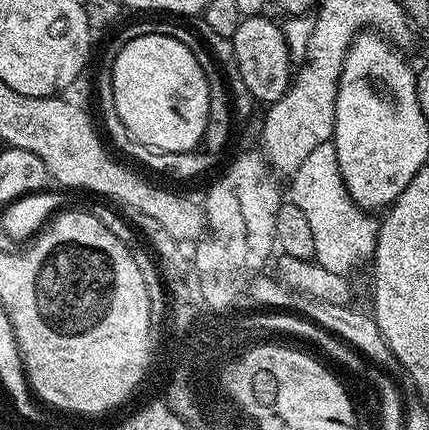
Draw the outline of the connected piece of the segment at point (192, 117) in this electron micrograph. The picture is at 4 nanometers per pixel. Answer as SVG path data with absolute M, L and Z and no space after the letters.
M140 34L137 38L132 38L116 54L116 59L112 62L112 74L110 81L113 88L114 108L117 109L118 116L121 117L122 124L129 130L135 141L142 145L151 146L154 151L162 153L186 153L188 150L195 151L203 143L204 133L206 132L206 120L210 112L210 88L208 87L208 78L202 72L202 64L194 56L192 49L185 44L179 37L171 38L168 34Z

